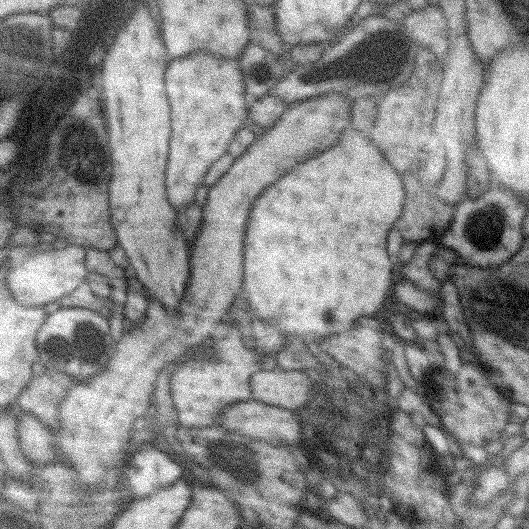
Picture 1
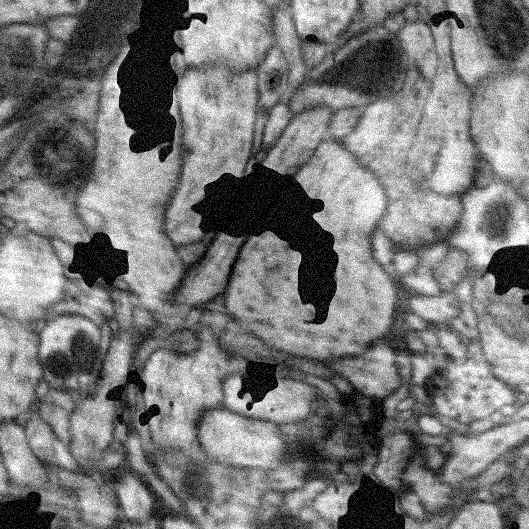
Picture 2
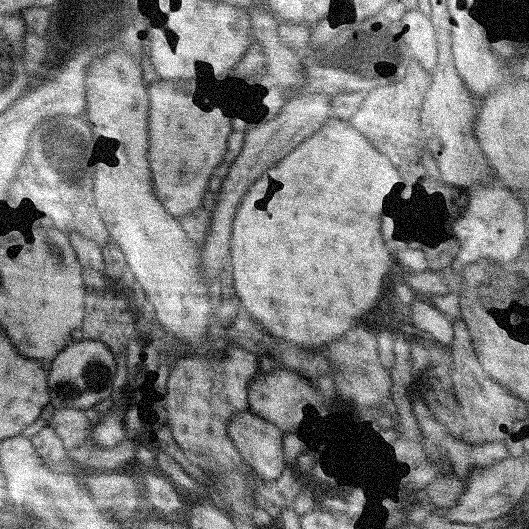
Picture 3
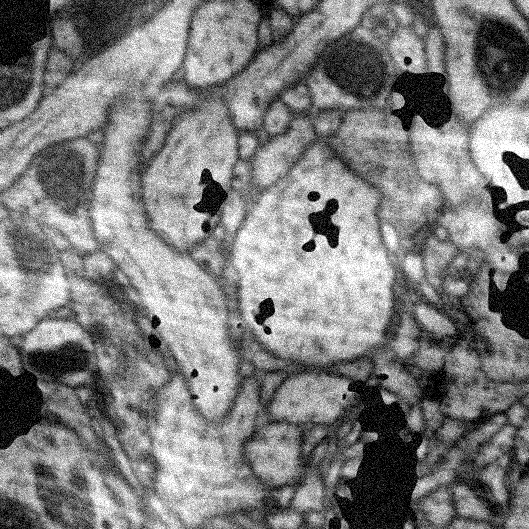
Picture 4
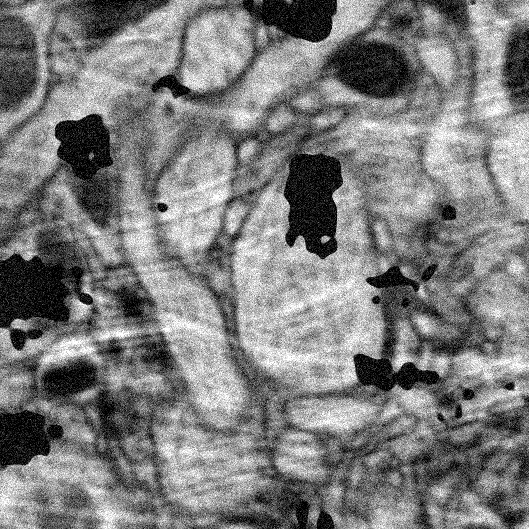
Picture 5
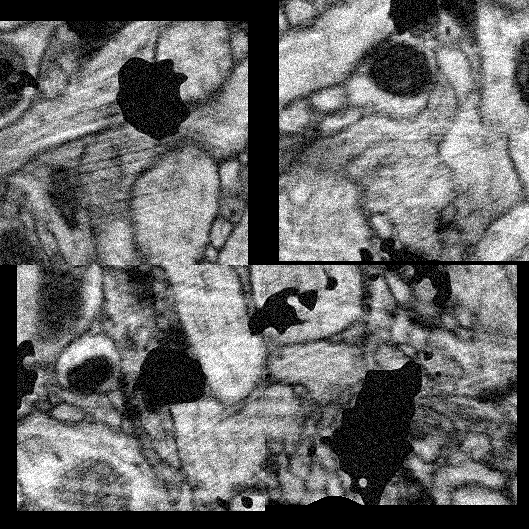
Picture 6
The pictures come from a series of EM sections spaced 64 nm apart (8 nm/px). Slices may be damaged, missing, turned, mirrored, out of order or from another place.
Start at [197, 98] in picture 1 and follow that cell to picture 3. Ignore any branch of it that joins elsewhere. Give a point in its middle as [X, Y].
[189, 113]

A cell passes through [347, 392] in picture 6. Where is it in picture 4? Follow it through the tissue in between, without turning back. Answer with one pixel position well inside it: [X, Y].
[323, 398]

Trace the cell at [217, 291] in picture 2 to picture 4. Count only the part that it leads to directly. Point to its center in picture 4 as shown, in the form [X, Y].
[273, 162]

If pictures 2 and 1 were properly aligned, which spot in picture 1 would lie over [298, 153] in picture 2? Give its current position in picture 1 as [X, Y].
[312, 138]

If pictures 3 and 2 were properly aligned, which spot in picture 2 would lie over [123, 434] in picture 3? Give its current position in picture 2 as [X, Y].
[107, 434]

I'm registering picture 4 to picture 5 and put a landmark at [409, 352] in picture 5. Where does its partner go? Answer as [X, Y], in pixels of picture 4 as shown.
[409, 338]

